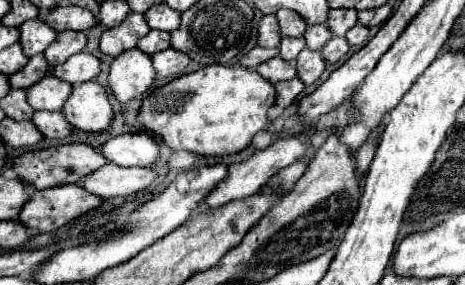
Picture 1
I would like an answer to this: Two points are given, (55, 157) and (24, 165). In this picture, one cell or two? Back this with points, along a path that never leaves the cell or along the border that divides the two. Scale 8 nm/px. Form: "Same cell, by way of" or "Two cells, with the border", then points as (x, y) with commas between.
Same cell, by way of (35, 171)

